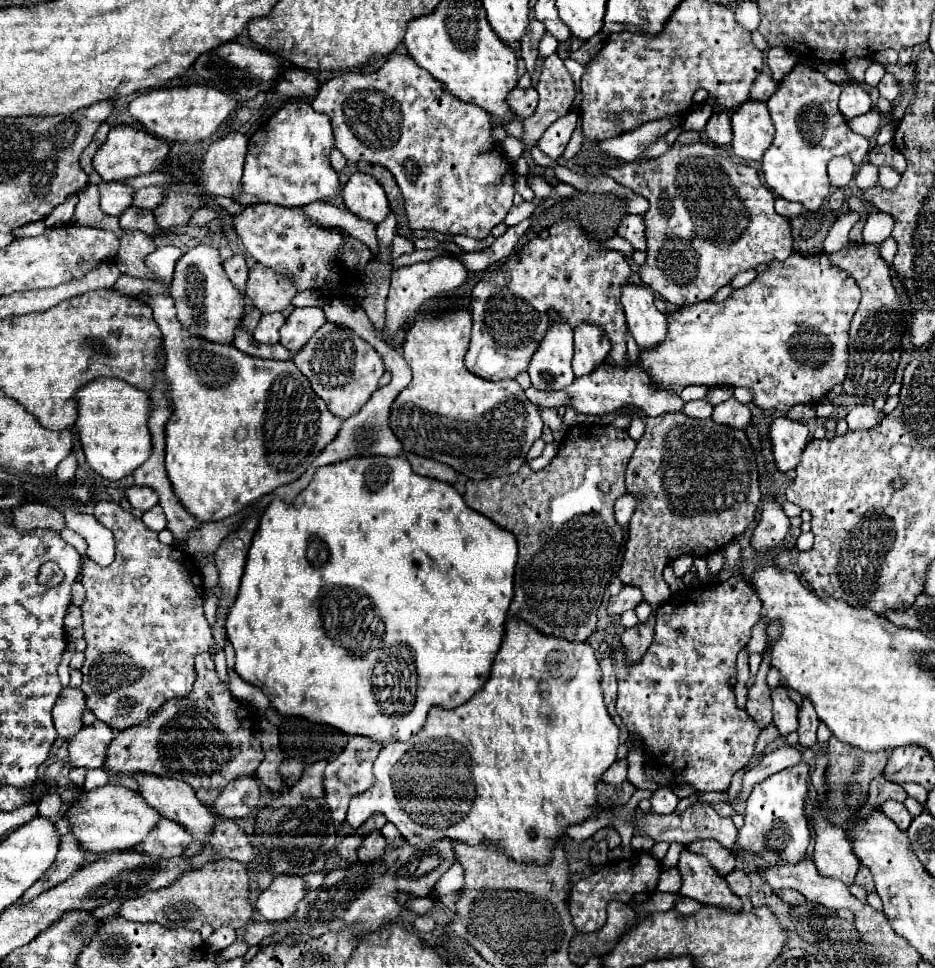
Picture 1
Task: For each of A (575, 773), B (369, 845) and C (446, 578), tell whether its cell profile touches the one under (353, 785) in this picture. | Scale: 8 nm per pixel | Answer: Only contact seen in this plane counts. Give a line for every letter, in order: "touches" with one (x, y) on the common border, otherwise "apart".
A: touches (366, 789)
B: apart
C: touches (368, 737)

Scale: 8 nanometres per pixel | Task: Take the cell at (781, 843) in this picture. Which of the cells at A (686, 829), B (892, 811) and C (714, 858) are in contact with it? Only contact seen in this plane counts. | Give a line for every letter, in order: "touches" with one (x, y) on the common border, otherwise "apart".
A: touches (735, 840)
B: apart
C: touches (734, 856)

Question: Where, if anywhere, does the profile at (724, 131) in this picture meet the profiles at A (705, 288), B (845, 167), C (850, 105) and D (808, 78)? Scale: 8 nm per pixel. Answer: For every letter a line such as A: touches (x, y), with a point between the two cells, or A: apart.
A: touches (713, 143)
B: apart
C: apart
D: apart

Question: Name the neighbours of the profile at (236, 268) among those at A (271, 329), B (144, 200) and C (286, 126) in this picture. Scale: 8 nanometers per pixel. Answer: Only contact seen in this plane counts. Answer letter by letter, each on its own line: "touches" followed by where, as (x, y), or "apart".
A: apart
B: apart
C: apart

